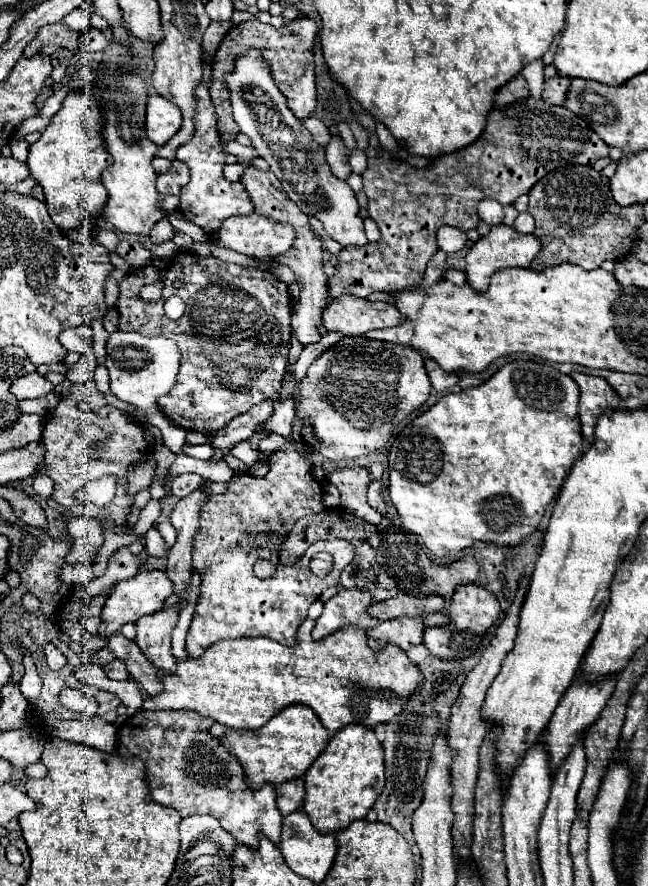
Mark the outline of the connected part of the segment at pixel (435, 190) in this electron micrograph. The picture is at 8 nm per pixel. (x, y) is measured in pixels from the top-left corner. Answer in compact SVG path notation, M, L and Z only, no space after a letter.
M534 97L524 99L522 103L510 105L504 111L492 109L488 115L488 125L482 137L450 155L442 155L430 163L428 169L414 169L408 163L392 161L390 155L380 149L376 153L372 147L368 149L368 169L364 171L364 193L368 197L368 213L378 223L382 239L376 243L368 243L366 247L348 247L338 253L338 271L328 277L328 299L336 299L340 295L354 295L366 299L376 291L398 293L404 287L412 287L422 281L426 271L426 263L438 251L436 231L444 225L458 227L462 231L476 229L478 201L492 197L502 205L512 205L516 197L524 195L554 167L562 165L594 165L598 159L608 157L610 147L592 131L592 127L566 107L548 107L544 101L536 101Z

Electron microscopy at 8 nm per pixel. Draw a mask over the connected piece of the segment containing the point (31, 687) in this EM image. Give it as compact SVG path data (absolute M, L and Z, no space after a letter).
M24 651L24 667L26 667L26 675L24 679L20 681L20 691L24 693L26 699L34 699L36 695L40 695L40 689L42 689L42 681L38 677L38 671L34 667L34 661L30 657L28 651Z

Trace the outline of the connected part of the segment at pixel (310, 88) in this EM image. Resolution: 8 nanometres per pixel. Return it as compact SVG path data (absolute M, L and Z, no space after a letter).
M300 15L298 19L294 19L292 23L288 23L286 27L280 27L280 29L274 29L272 25L264 25L258 19L252 19L248 23L232 27L226 33L226 37L220 43L220 47L216 51L216 57L212 61L212 81L210 81L210 97L212 97L212 103L216 107L220 143L234 141L236 135L240 133L236 121L232 119L230 93L226 89L224 77L234 71L234 67L236 67L234 59L244 55L250 47L258 49L262 59L268 63L270 73L274 77L274 83L280 89L280 93L286 97L286 103L292 109L292 113L300 121L314 113L314 109L316 109L316 85L314 85L314 53L312 53L312 47L314 47L316 33L318 33L318 25L312 19L304 17L304 15Z

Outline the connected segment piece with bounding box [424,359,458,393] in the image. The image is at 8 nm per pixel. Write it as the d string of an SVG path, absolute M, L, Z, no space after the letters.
M426 359L426 361L424 361L424 367L426 367L426 371L428 371L428 377L430 377L432 387L434 387L438 393L442 393L442 391L458 385L458 375L456 375L456 373L446 373L446 371L442 371L440 365L434 363L432 359Z

